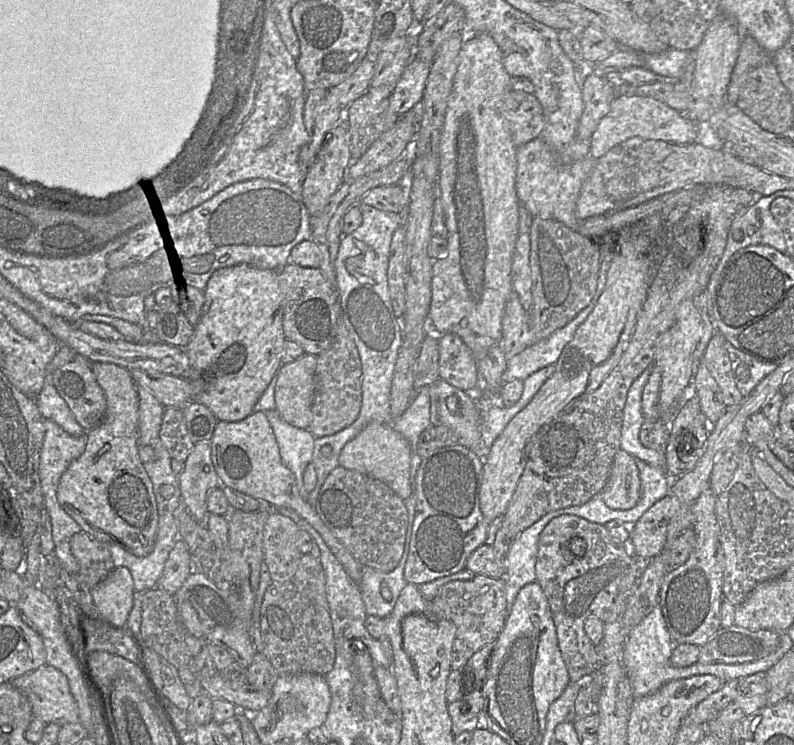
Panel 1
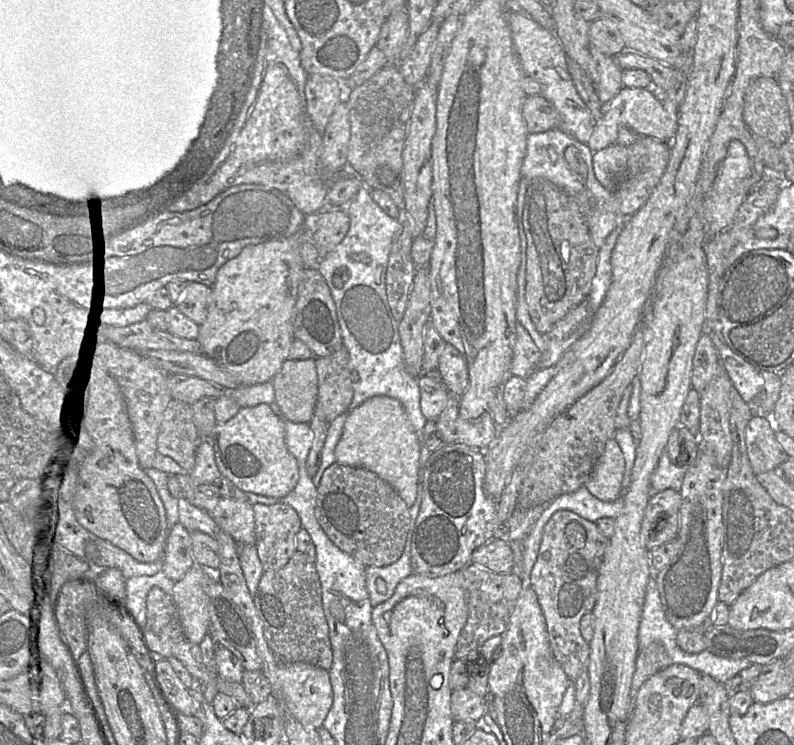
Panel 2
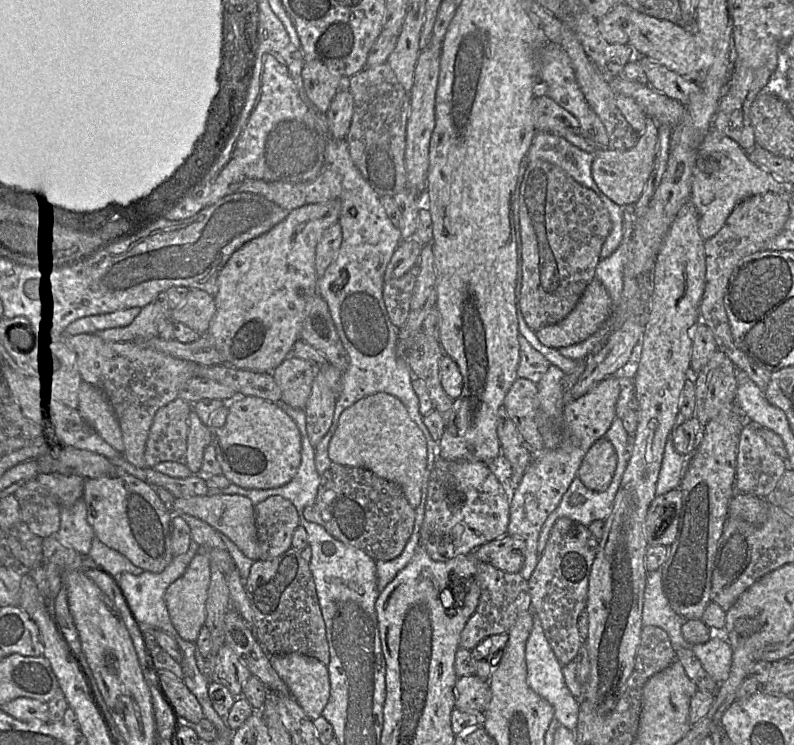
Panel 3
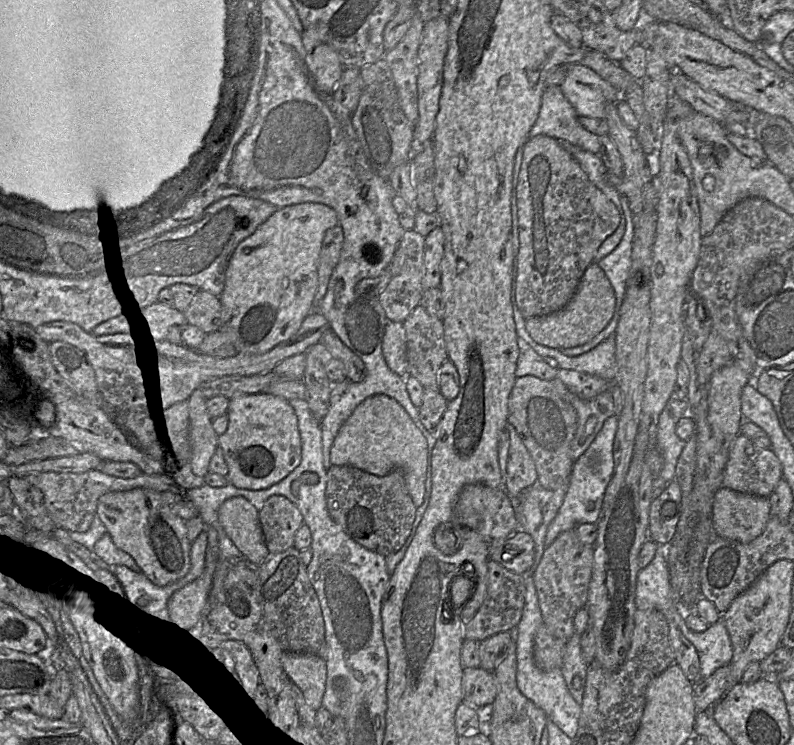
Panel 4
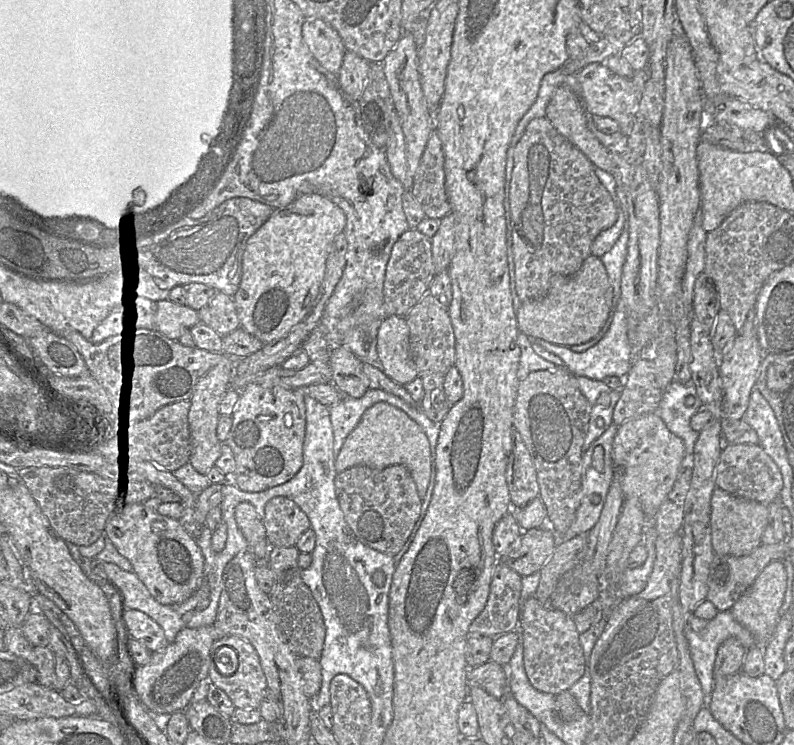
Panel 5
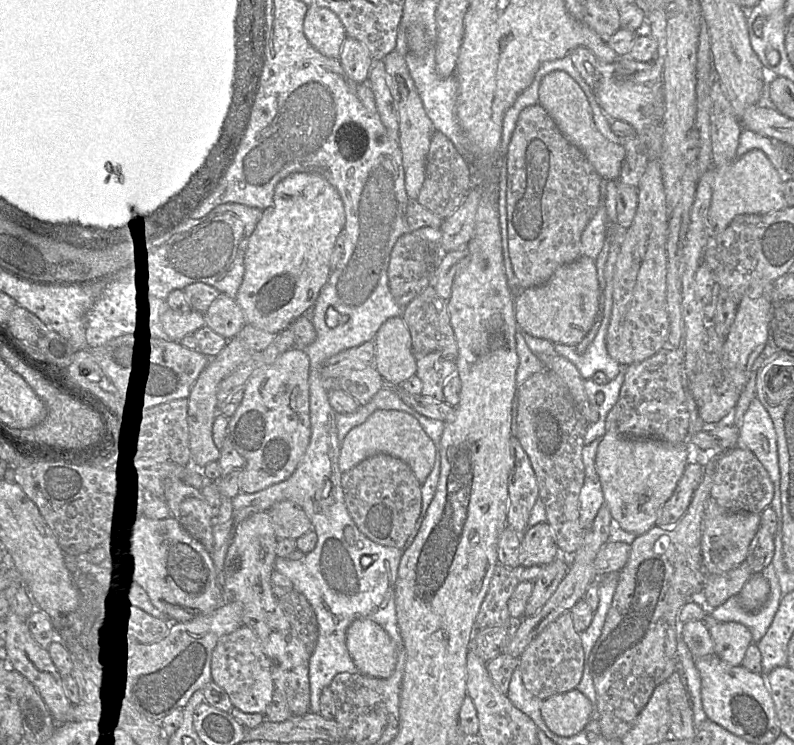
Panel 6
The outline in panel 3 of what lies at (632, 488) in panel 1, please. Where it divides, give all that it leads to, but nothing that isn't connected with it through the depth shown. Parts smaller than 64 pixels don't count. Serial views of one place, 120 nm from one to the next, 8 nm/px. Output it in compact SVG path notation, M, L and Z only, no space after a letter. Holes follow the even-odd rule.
M605 437L599 438L585 454L577 476L588 489L603 492L611 484L617 462L613 444Z

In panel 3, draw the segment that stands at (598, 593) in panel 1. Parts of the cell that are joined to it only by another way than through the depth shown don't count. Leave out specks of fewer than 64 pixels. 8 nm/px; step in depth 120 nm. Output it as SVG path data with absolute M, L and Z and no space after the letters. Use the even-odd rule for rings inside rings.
M561 517L554 523L544 551L528 580L531 611L541 622L544 634L562 666L574 661L584 645L578 631L579 615L586 610L589 575L599 540L588 527Z

